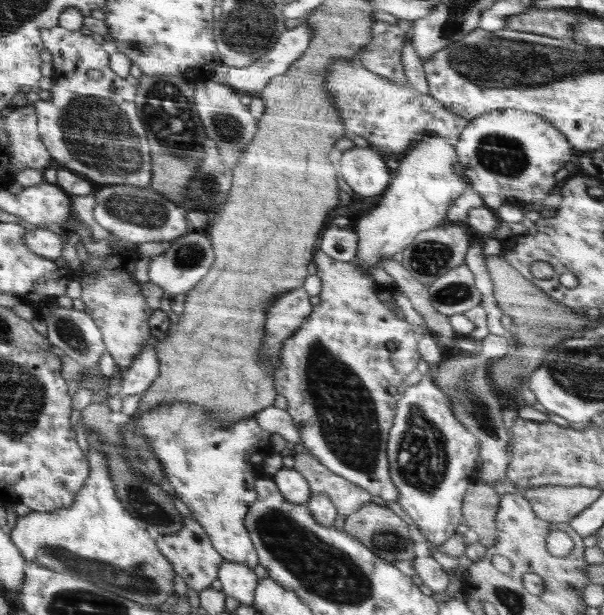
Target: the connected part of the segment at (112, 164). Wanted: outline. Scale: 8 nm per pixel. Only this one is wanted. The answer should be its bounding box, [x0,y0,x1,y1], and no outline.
[32,27,152,187]

